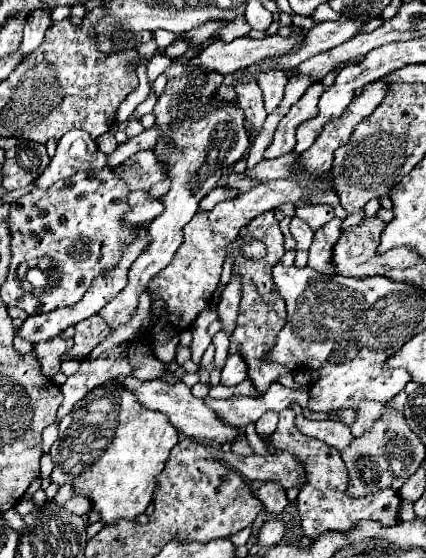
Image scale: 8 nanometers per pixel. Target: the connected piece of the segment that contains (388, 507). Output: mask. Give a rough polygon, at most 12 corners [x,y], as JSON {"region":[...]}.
{"region":[[280,412],[268,446],[306,468],[298,494],[304,534],[398,520],[396,490],[352,498],[336,448],[300,434]]}

